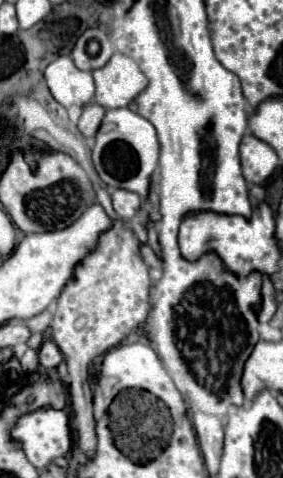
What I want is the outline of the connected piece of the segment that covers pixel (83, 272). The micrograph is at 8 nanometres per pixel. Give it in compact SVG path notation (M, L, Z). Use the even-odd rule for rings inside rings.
M119 220L113 222L111 232L99 238L99 248L91 252L77 268L75 280L67 284L57 298L53 314L53 338L63 352L69 368L69 394L71 394L71 424L77 430L79 446L87 458L95 454L95 420L93 396L89 386L89 364L121 344L137 326L141 326L151 310L149 306L149 266L139 256L139 240Z

